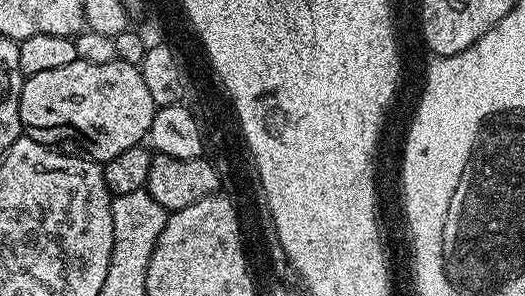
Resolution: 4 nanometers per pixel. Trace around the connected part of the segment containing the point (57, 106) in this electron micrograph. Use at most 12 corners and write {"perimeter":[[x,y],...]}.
{"perimeter":[[77,59],[27,77],[21,129],[91,159],[145,143],[137,65]]}

